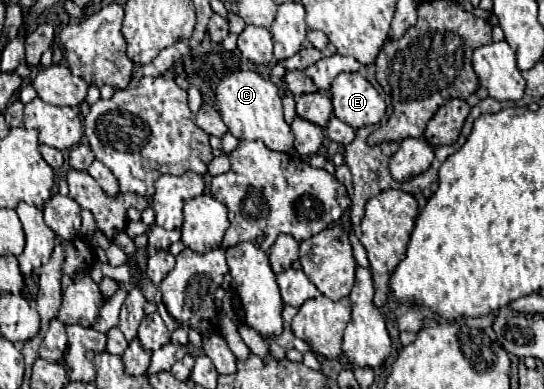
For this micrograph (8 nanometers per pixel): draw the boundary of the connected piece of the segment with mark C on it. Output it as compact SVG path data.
M240 70L220 80L214 94L216 94L216 104L224 124L238 140L264 140L264 144L276 152L292 150L294 136L282 116L282 100L280 100L278 88L270 80L264 80L256 72Z

